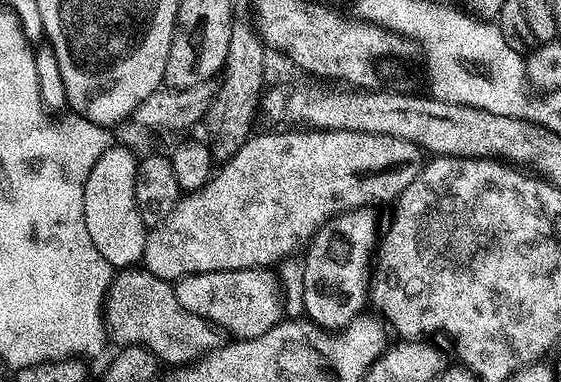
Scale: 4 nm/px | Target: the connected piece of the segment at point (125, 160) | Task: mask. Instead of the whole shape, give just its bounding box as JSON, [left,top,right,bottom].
[84,146,148,270]

